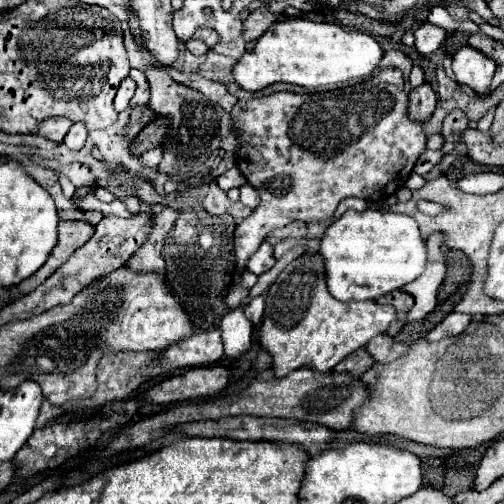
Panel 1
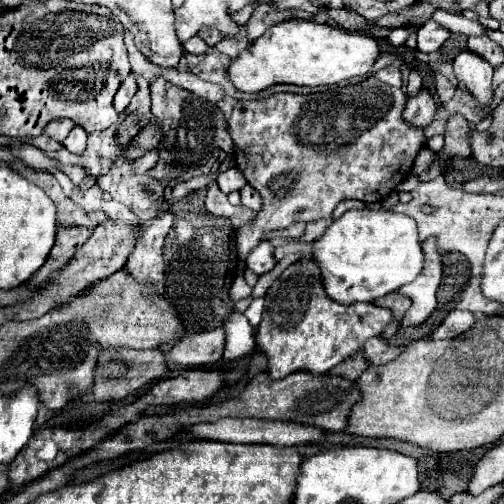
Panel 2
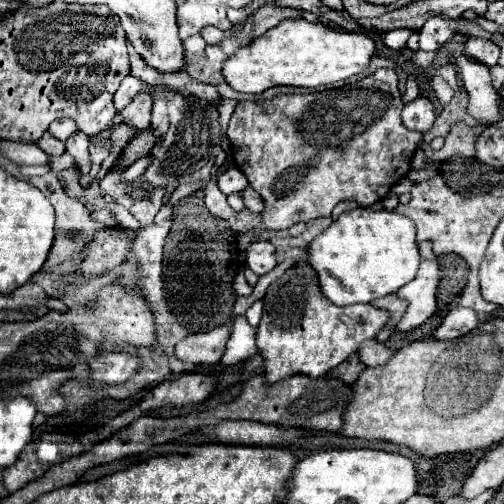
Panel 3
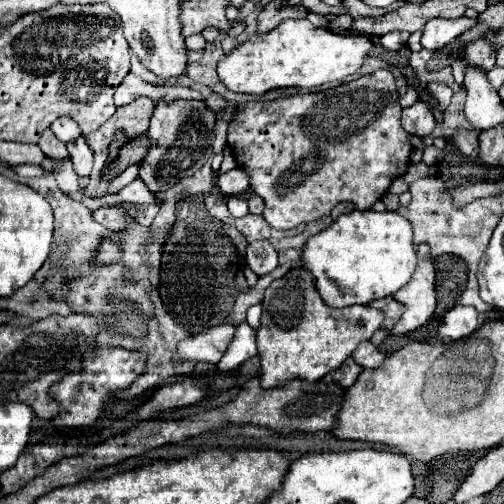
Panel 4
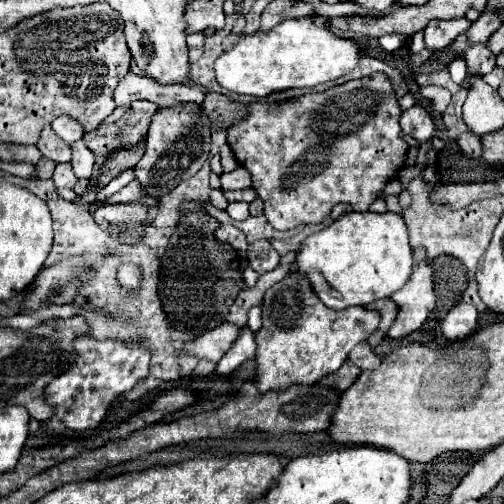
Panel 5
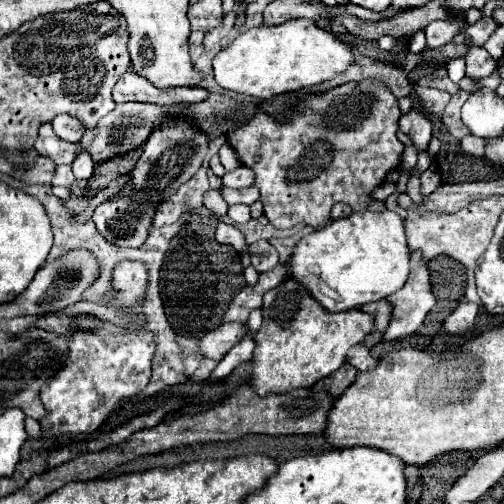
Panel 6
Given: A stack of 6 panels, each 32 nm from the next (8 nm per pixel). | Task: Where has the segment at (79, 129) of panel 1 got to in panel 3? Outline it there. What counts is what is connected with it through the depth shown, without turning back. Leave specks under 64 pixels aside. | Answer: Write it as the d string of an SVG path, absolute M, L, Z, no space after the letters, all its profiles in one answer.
M78 132L72 136L72 140L66 140L66 150L74 156L76 168L80 174L90 172L90 152L88 152L88 136L84 132Z

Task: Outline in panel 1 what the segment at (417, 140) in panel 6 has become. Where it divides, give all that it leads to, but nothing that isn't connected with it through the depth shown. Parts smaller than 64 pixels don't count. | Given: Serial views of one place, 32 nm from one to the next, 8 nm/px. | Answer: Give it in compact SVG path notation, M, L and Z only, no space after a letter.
M422 84L420 88L412 90L408 94L408 118L416 122L430 120L434 108L436 108L436 94L428 84Z

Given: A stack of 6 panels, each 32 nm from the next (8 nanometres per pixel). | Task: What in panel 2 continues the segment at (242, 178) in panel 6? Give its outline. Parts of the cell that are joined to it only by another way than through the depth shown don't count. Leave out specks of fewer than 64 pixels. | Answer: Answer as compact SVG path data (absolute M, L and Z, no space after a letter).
M228 168L226 172L220 172L218 174L218 178L216 178L216 182L218 182L218 186L220 186L220 190L224 192L224 194L230 194L230 192L234 192L234 190L242 190L248 182L244 180L244 174L238 170L238 168Z

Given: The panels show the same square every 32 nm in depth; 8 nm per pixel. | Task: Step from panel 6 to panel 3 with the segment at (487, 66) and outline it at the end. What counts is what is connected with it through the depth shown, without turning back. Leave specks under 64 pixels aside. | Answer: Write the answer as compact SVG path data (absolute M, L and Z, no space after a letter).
M470 38L470 40L466 42L464 54L466 54L468 58L472 58L472 60L488 66L488 68L492 68L492 66L496 66L496 62L498 62L500 48L498 48L494 42L486 40L486 38Z

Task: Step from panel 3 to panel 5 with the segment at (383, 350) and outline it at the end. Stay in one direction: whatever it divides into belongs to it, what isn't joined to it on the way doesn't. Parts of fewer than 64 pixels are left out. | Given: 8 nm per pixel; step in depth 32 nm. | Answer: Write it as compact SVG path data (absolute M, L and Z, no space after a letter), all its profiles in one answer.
M360 342L358 346L354 346L348 354L348 358L360 368L360 370L376 370L380 366L380 356L376 356L372 352L372 348L366 342Z

